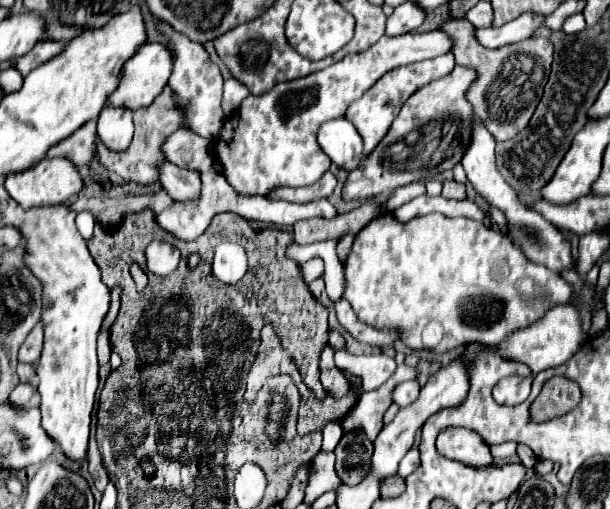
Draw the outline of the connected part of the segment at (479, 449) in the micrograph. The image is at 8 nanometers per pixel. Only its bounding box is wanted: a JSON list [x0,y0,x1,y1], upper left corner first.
[436,427,494,467]

